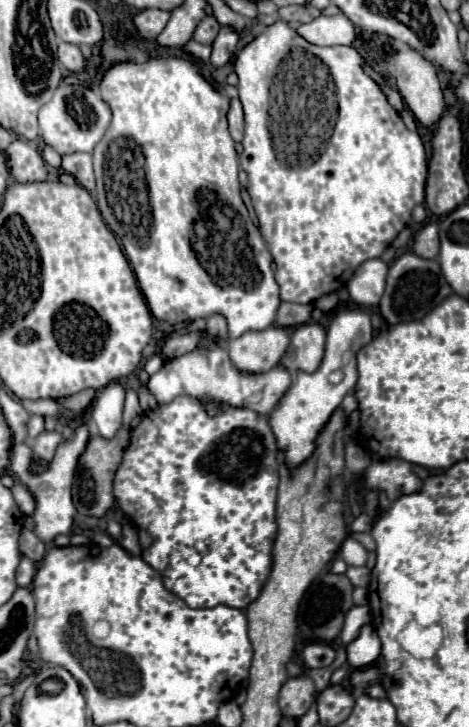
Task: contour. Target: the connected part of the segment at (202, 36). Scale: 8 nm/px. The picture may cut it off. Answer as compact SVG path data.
M208 14L208 16L204 16L204 18L202 18L202 22L196 26L192 40L202 42L202 44L210 44L210 42L214 42L214 38L216 38L218 30L220 30L218 20L216 20L212 14Z

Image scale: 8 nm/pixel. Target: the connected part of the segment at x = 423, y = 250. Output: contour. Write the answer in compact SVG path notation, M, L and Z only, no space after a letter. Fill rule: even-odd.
M426 224L414 238L414 252L422 258L436 258L438 256L438 226Z

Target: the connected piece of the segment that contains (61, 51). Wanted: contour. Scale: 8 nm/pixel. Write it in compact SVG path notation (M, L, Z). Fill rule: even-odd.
M62 42L62 44L58 46L58 58L60 58L60 62L62 62L68 70L72 70L72 72L84 70L84 56L82 56L80 48L74 46L74 44Z

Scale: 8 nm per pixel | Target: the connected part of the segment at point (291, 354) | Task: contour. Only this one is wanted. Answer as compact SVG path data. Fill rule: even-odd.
M306 322L292 330L290 350L282 358L282 366L288 370L316 370L324 354L326 330L318 322Z

